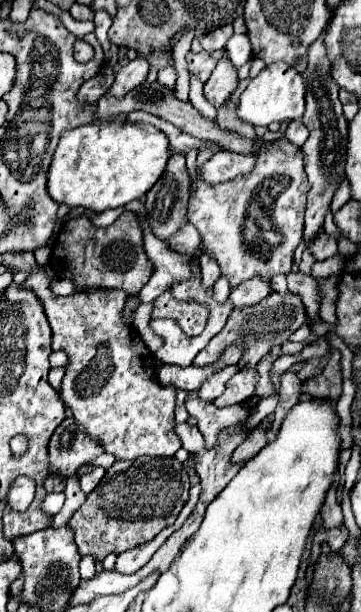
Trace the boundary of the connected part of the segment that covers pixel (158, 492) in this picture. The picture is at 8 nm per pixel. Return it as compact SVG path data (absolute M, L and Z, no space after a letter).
M140 456L132 462L116 460L114 466L106 470L102 482L68 520L68 526L74 528L74 540L80 554L92 554L96 561L102 561L110 552L118 555L138 544L146 544L162 528L174 524L188 500L188 490L188 474L176 458Z

